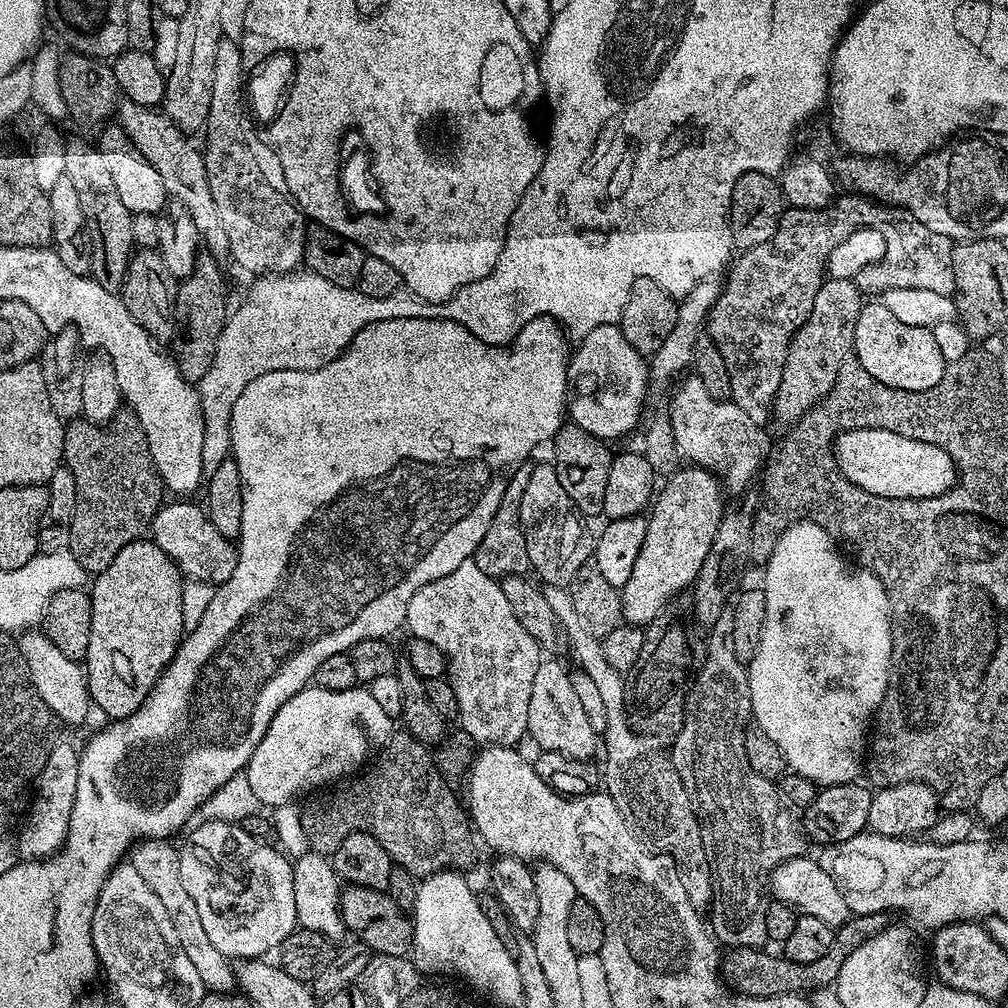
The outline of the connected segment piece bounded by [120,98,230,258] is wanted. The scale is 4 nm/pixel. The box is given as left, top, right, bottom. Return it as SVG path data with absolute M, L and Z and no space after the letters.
M121 99L124 108L124 127L127 131L133 131L135 145L146 162L162 174L162 182L166 186L169 197L177 200L177 205L182 206L188 217L194 222L198 234L202 238L203 247L211 256L224 258L229 255L230 241L222 226L217 205L214 203L213 195L210 194L210 185L207 181L206 166L204 165L204 153L198 147L191 144L189 137L169 116L163 111L143 108L138 102Z

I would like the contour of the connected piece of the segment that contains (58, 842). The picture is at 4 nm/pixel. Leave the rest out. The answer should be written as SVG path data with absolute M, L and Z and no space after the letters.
M58 742L50 750L50 758L46 758L46 766L34 784L34 799L19 829L18 852L21 857L43 860L55 856L64 847L70 830L70 810L74 810L74 794L78 790L79 761L77 745Z

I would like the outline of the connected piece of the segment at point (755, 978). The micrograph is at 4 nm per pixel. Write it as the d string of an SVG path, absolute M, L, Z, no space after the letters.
M887 912L878 914L866 914L865 916L849 915L847 922L835 933L830 950L822 954L809 964L802 962L790 962L782 954L776 956L764 948L734 948L725 951L722 956L722 976L729 985L737 988L740 996L753 996L754 998L774 998L782 994L808 994L817 988L827 988L835 985L838 974L842 970L842 962L858 950L866 938L878 934L887 928L890 916Z

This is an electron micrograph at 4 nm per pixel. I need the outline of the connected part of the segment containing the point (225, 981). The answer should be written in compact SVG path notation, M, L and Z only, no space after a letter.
M141 840L131 849L130 863L138 875L146 881L146 886L154 890L154 895L162 901L166 914L170 914L170 923L178 933L178 943L190 962L194 962L194 970L198 970L198 978L202 978L208 992L230 992L237 987L236 974L229 957L224 956L210 938L206 938L206 930L202 930L202 918L198 918L198 906L194 906L194 898L182 883L182 862L177 845L168 840Z

